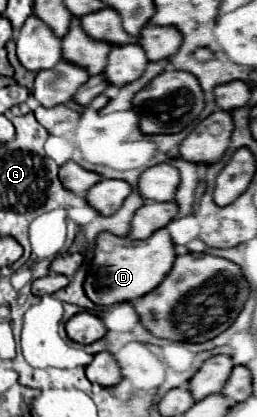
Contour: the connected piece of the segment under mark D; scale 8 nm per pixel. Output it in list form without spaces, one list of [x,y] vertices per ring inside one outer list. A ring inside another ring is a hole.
[[[166,228],[156,230],[146,240],[118,238],[110,232],[100,232],[94,246],[94,258],[84,280],[84,294],[98,306],[134,302],[136,298],[152,292],[164,280],[164,274],[168,274],[168,270],[172,268],[174,258],[176,250]]]

